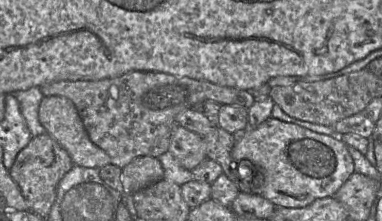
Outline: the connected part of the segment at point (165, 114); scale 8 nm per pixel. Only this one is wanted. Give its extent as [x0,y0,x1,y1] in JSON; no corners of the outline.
[40,71,257,169]

